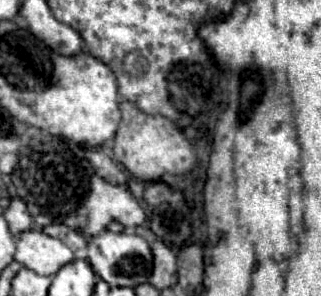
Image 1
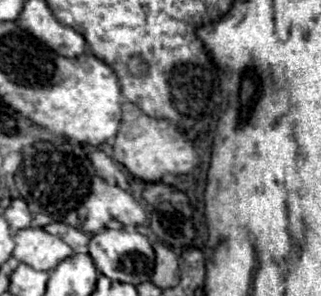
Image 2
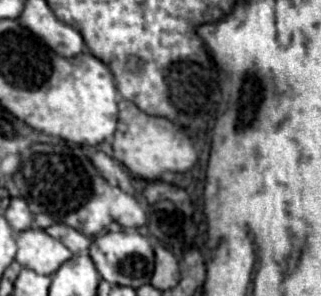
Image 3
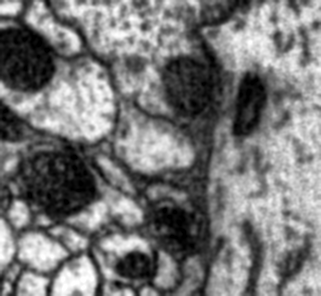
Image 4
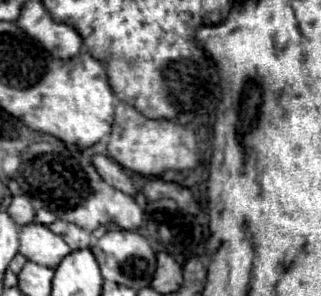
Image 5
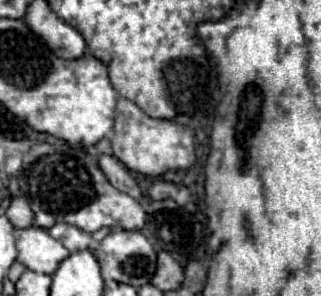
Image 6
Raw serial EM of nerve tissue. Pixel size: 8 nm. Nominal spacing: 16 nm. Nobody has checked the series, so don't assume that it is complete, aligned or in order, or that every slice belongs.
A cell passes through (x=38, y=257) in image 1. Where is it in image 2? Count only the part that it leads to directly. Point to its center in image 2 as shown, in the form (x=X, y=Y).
(x=42, y=251)

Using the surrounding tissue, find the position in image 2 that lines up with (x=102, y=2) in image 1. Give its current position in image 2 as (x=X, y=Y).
(x=105, y=4)

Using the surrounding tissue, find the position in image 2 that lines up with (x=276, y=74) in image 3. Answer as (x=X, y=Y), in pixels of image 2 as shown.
(x=274, y=69)

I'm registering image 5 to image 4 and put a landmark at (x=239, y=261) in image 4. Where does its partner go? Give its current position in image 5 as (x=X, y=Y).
(x=237, y=259)

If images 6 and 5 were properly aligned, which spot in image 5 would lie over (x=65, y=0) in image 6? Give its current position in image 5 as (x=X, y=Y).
(x=61, y=0)

